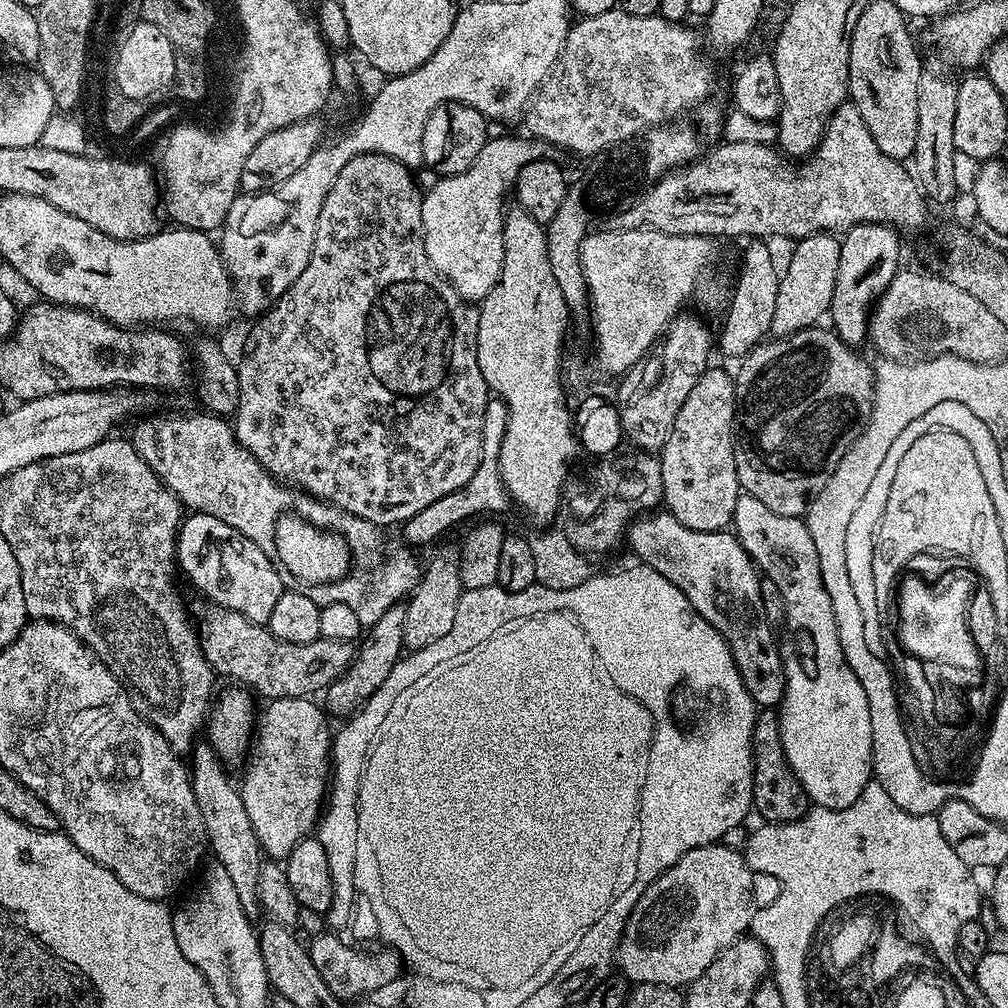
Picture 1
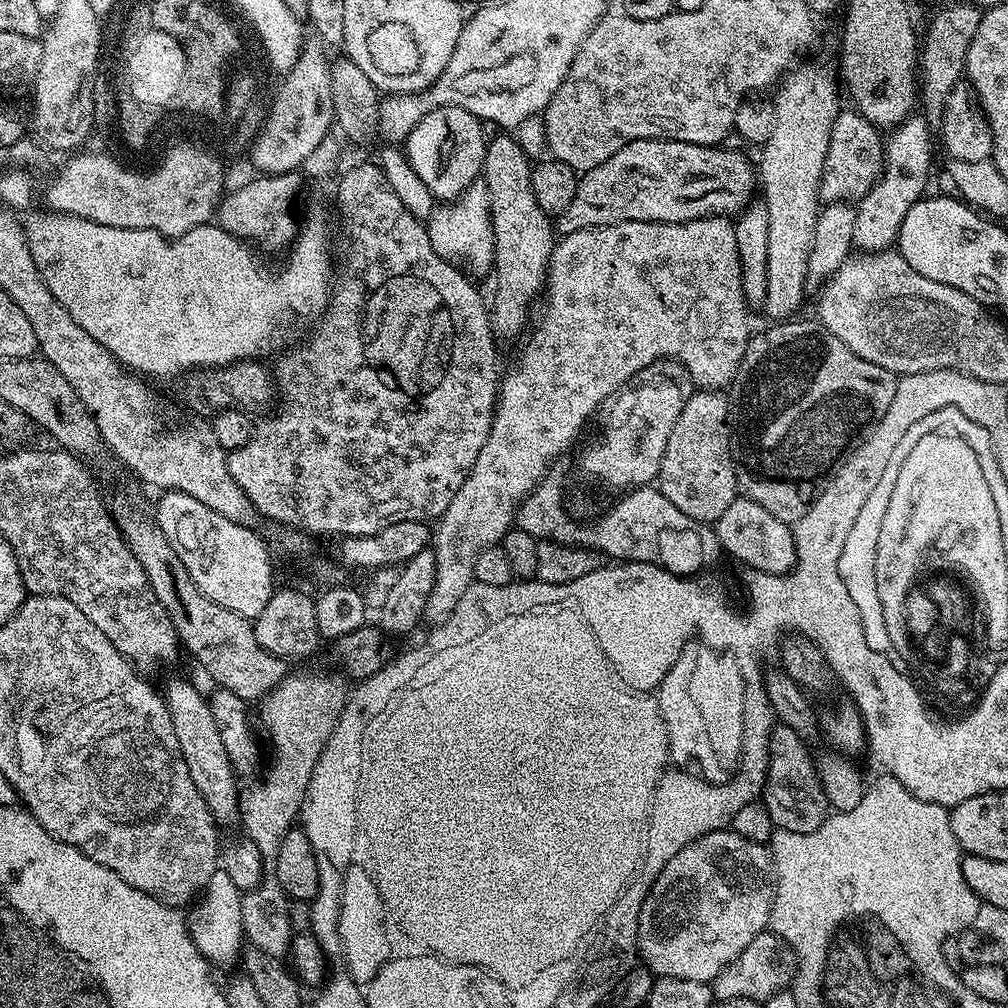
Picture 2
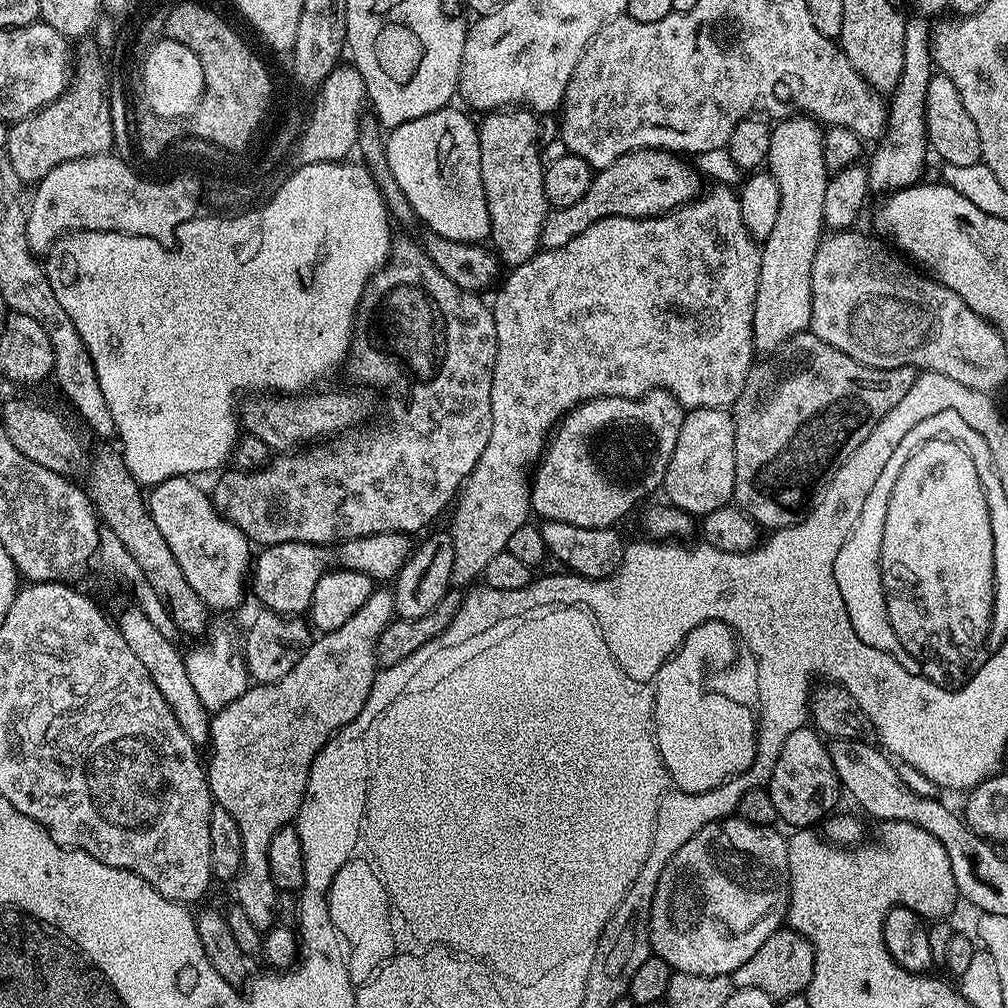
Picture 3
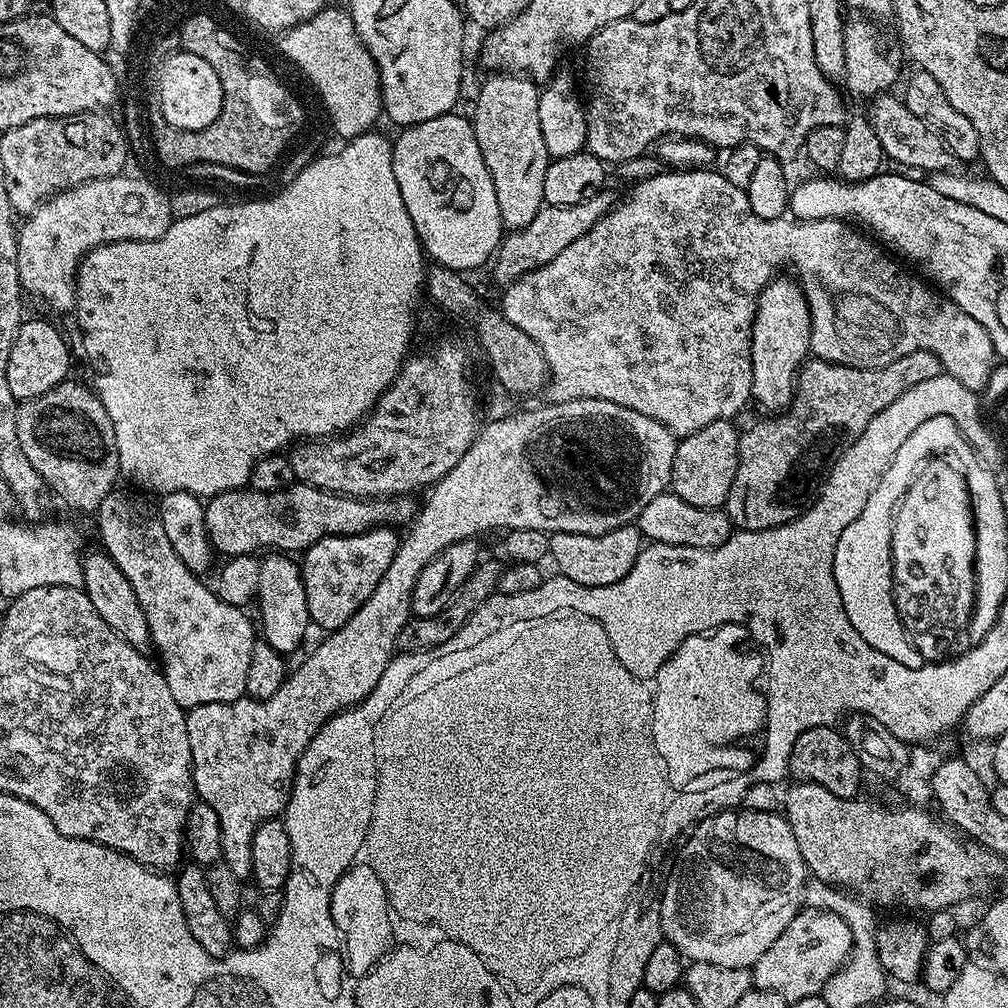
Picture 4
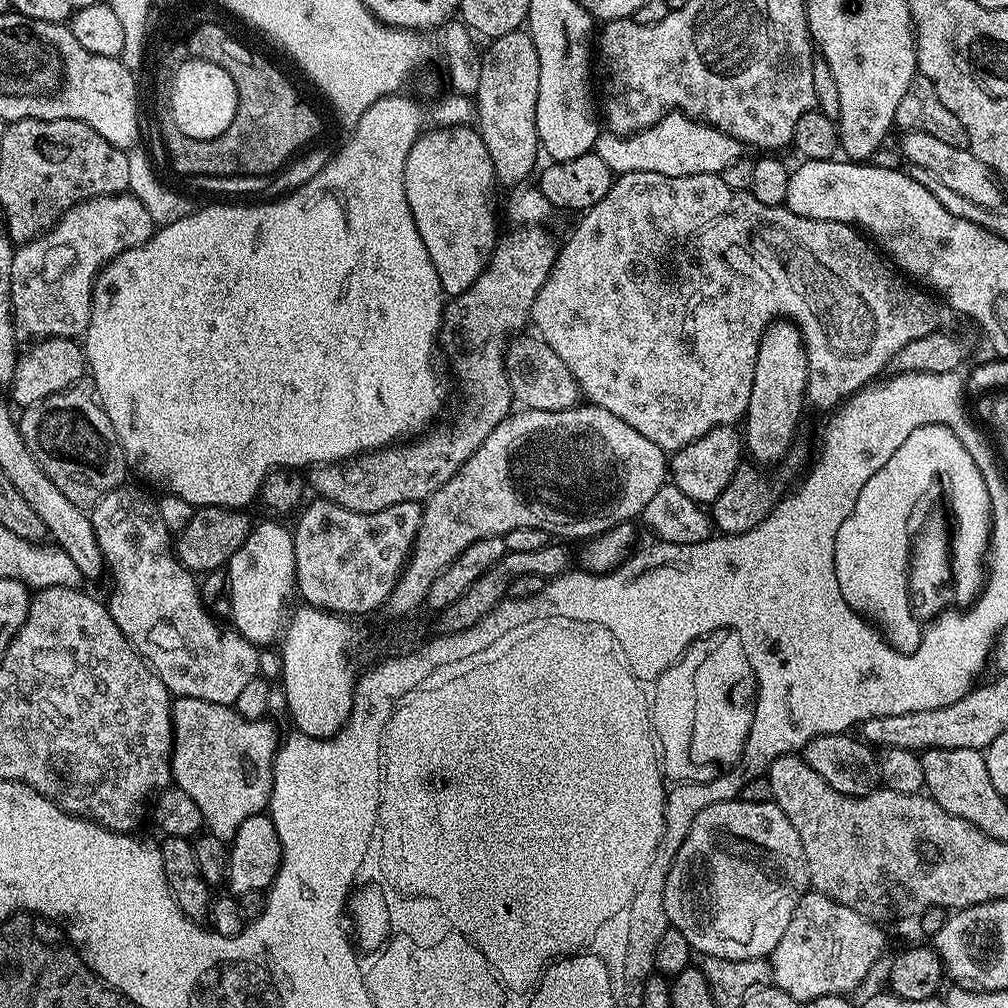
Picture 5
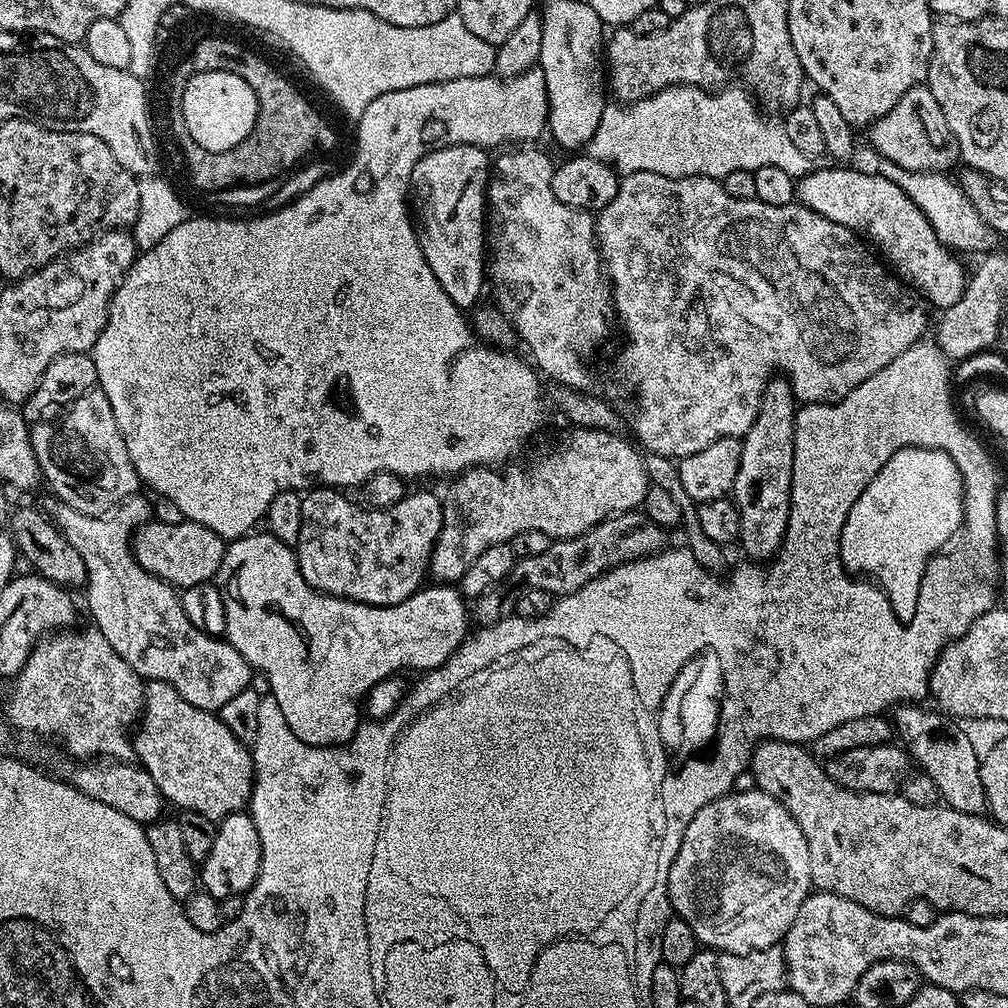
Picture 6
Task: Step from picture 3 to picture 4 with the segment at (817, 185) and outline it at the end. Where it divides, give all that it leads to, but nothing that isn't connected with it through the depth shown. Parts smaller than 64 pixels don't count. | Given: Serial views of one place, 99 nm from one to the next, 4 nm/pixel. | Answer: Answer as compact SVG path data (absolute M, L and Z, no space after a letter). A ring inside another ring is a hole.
M773 278L760 291L756 303L756 317L752 323L752 400L765 408L765 413L776 414L788 407L792 394L796 391L796 374L800 365L809 359L808 347L812 344L814 329L812 311L808 309L808 300L795 279L780 280Z

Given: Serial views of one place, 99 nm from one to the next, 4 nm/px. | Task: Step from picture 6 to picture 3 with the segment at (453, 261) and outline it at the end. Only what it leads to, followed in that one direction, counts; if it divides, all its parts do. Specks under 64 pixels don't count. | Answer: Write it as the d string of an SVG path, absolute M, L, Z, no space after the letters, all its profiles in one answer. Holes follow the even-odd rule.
M456 106L439 108L391 129L386 136L386 158L399 189L427 231L454 242L484 242L492 227L480 169L480 133L477 125Z

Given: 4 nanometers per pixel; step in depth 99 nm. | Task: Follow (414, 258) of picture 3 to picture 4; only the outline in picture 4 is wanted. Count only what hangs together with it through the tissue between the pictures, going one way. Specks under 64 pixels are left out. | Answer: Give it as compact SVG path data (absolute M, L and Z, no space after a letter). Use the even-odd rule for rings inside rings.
M293 482L277 492L235 488L207 497L204 525L209 545L215 551L217 548L224 558L250 556L261 550L300 554L323 536L349 536L396 522L392 520L411 521L414 508L404 500L407 499L341 496L299 482Z

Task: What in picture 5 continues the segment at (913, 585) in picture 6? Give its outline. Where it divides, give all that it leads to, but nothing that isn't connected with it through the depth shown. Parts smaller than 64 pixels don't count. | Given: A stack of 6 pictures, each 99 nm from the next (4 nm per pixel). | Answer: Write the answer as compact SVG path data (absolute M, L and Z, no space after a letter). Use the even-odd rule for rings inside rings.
M947 423L922 426L916 434L910 434L908 442L890 460L890 464L874 474L862 498L854 498L850 510L838 526L840 536L836 542L836 576L846 598L846 606L860 608L854 600L860 596L860 590L854 590L856 574L872 572L872 554L879 556L883 563L889 562L894 566L897 597L890 604L896 609L892 612L892 618L881 617L879 632L889 645L902 653L913 653L918 648L918 642L923 640L923 631L916 625L909 602L908 569L911 567L912 530L909 530L908 524L938 472L946 472L944 478L950 490L950 504L954 514L950 540L952 596L957 607L971 607L979 599L986 581L986 557L991 542L993 512L990 510L990 496L981 471Z

